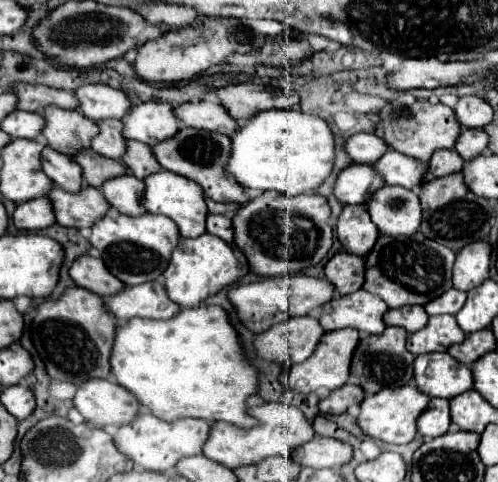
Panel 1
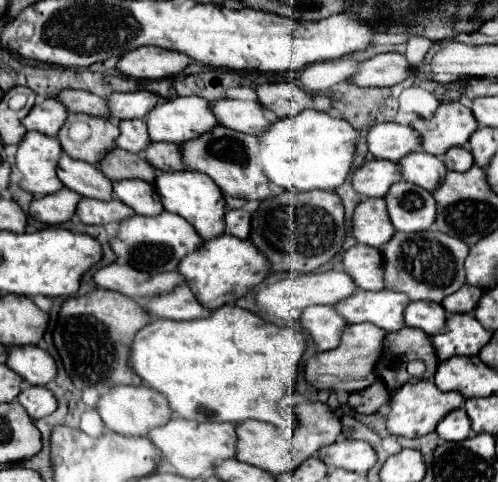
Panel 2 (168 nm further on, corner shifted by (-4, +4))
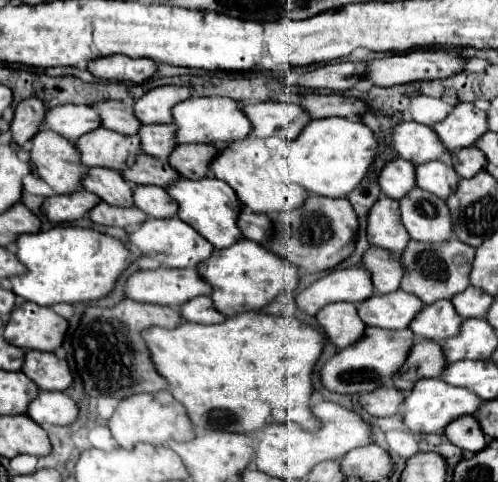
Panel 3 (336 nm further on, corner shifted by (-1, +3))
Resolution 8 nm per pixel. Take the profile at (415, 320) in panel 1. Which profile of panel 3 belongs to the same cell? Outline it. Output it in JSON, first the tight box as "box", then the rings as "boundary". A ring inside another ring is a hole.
{"box":[408,301,462,343],"boundary":[[[438,301],[438,303],[424,305],[408,327],[416,337],[434,339],[436,343],[442,343],[446,341],[446,337],[452,337],[454,333],[458,333],[460,323],[462,319],[458,317],[450,301]]]}

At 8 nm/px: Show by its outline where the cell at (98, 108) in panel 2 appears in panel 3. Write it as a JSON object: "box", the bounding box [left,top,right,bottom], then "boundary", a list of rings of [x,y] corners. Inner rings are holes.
{"box":[92,101,140,135],"boundary":[[[98,101],[92,105],[100,117],[100,125],[124,135],[134,135],[138,131],[140,121],[134,117],[130,103],[124,101]]]}

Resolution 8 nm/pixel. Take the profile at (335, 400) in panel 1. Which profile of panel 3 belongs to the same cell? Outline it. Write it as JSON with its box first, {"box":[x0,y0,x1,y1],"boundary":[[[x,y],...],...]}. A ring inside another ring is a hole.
{"box":[358,385,404,417],"boundary":[[[382,385],[372,393],[360,395],[358,401],[366,413],[374,417],[390,417],[400,411],[402,399],[404,395],[398,389],[394,389],[394,385]]]}

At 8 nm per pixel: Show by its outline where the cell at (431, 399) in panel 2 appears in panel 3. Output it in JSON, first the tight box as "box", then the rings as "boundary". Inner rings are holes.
{"box":[402,379,482,433],"boundary":[[[420,379],[404,397],[402,419],[404,419],[404,425],[414,433],[438,433],[438,431],[444,431],[444,427],[450,421],[462,415],[474,415],[478,411],[478,405],[482,405],[482,399],[470,393],[468,389],[450,387],[440,379]]]}

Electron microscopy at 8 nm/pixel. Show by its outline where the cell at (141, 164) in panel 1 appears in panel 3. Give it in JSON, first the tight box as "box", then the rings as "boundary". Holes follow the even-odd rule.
{"box":[168,145,214,179],"boundary":[[[176,145],[168,163],[186,179],[202,179],[208,175],[206,165],[214,157],[214,149],[214,145]]]}

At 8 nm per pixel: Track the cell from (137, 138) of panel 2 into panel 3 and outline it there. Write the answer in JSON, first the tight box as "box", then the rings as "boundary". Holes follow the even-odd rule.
{"box":[138,125,174,162],"boundary":[[[142,125],[138,129],[142,153],[166,162],[174,149],[174,125]]]}

